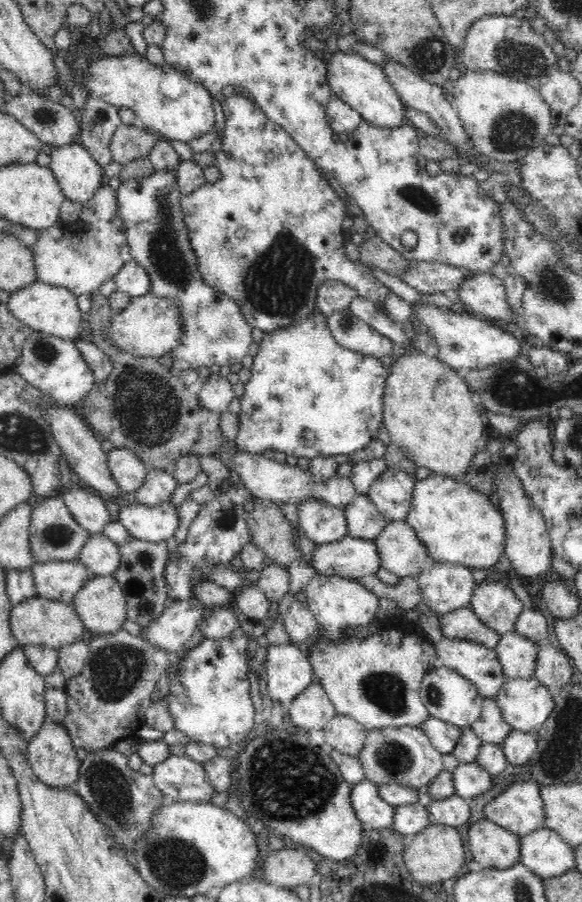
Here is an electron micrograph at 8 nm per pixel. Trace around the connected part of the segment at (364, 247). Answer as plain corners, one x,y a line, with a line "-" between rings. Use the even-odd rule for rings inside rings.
378,236
370,237
359,246
359,260
371,268
378,266
392,276
400,276
410,262

